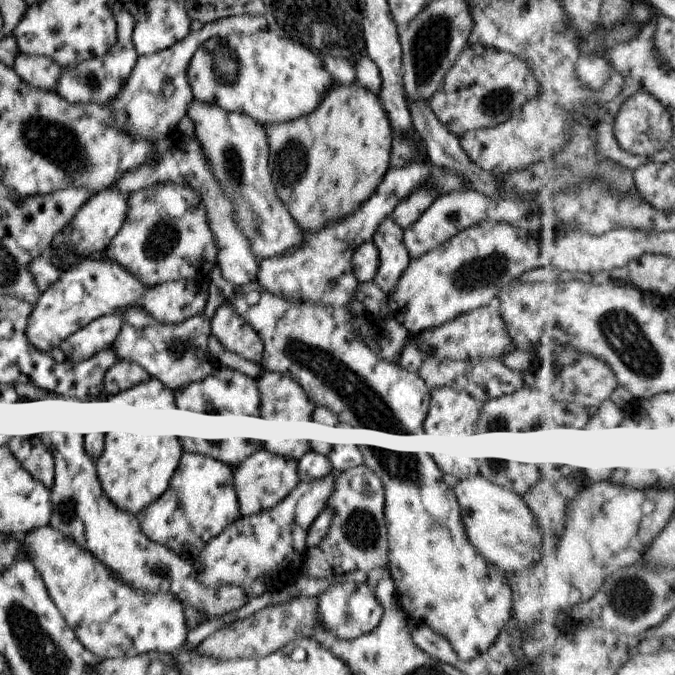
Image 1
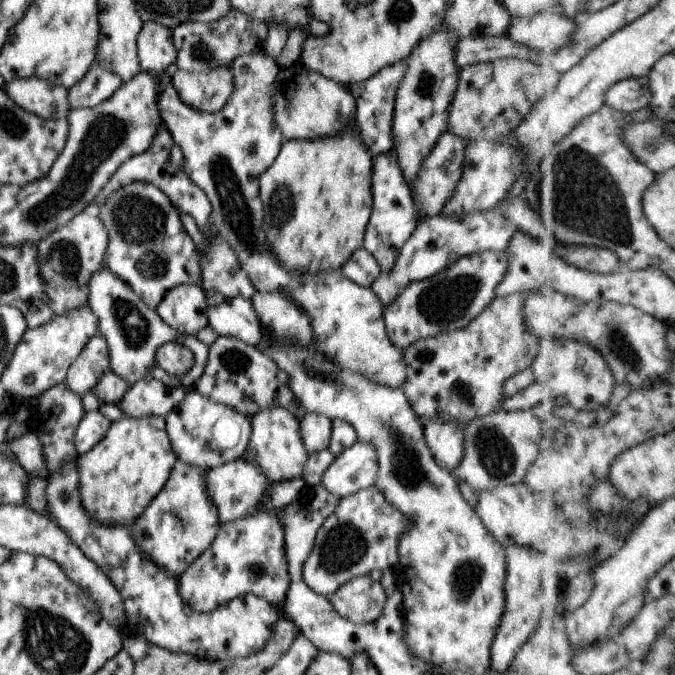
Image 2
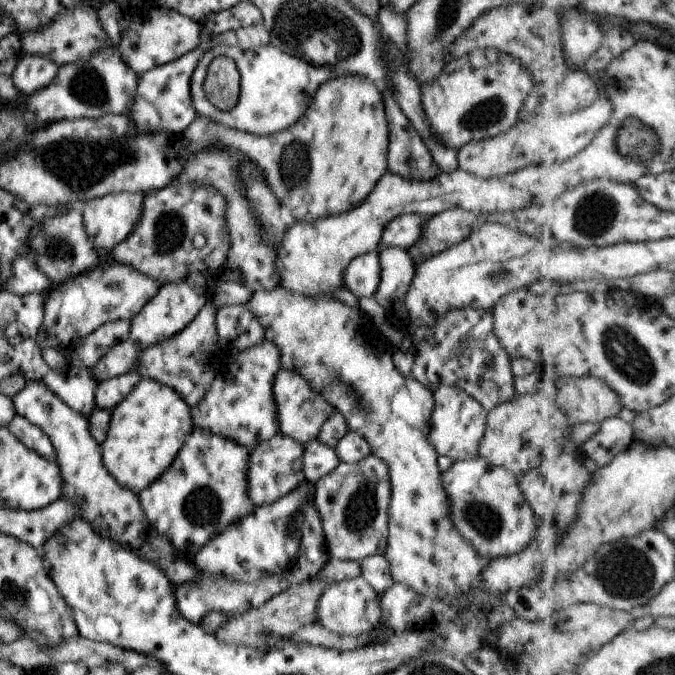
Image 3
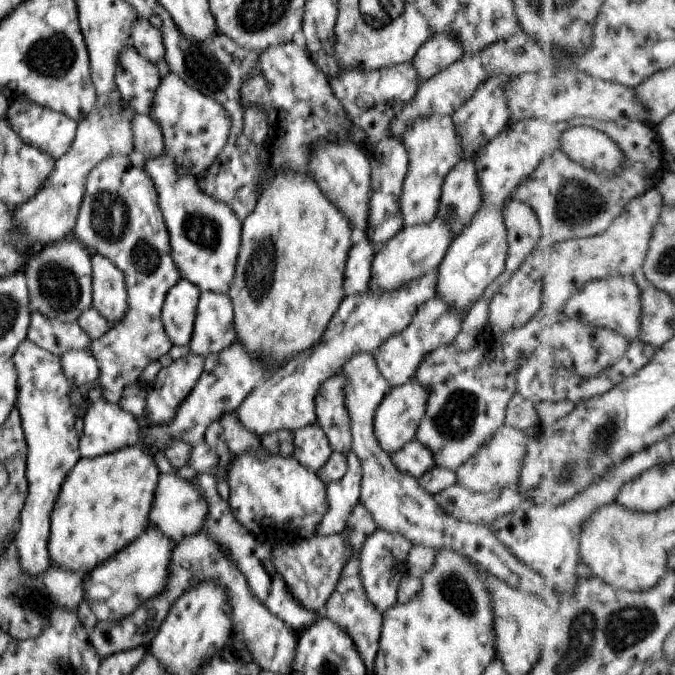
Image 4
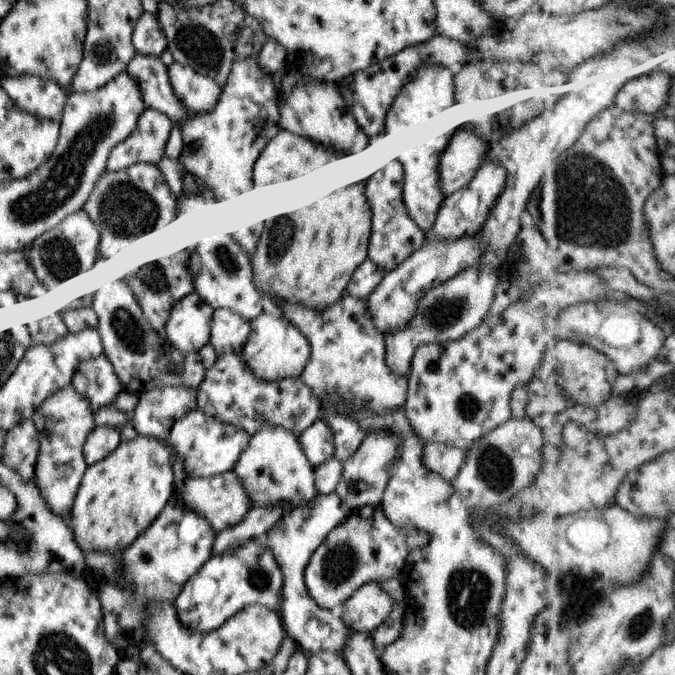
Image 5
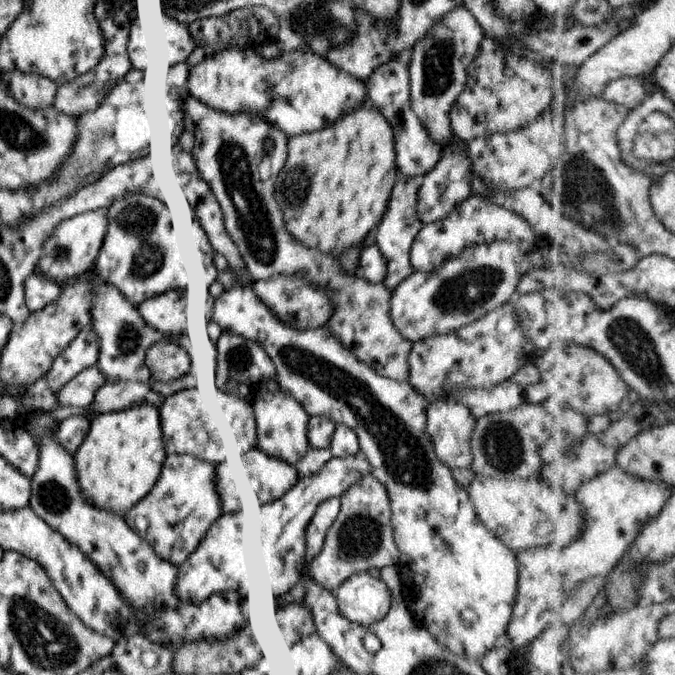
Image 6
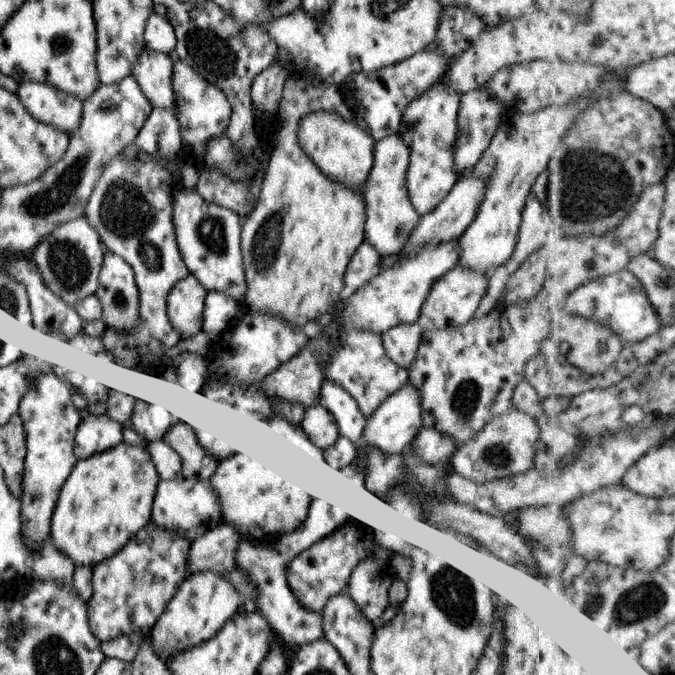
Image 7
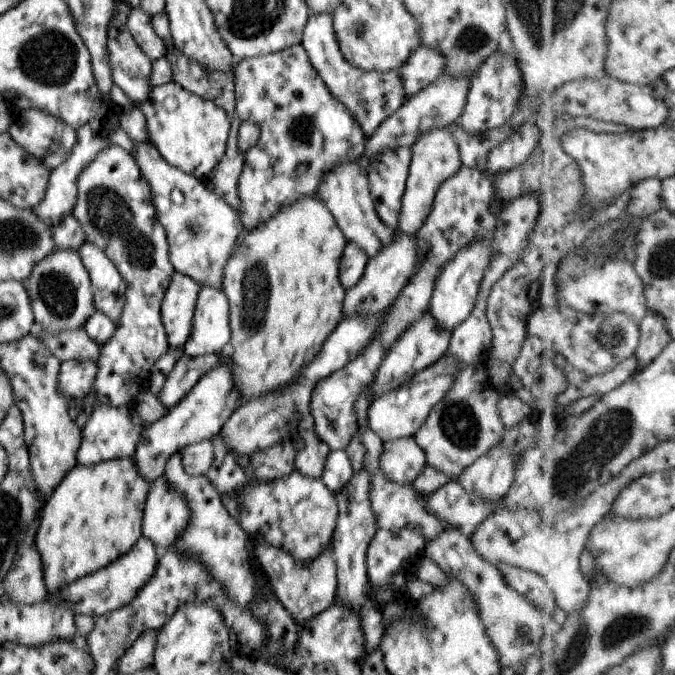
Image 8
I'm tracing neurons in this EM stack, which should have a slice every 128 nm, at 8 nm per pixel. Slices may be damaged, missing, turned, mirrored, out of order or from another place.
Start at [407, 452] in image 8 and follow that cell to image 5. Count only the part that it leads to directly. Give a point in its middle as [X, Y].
[446, 461]

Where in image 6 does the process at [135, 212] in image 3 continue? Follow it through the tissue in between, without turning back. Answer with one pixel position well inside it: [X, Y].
[73, 248]

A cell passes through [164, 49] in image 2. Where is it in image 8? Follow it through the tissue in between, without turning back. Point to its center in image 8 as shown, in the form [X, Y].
[140, 25]

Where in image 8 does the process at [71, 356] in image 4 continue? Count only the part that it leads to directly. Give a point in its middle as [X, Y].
[76, 380]

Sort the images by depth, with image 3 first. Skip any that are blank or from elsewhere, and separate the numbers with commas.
3, 1, 6, 2, 5, 7, 4, 8

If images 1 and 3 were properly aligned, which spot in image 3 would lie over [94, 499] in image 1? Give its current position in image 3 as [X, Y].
[94, 483]

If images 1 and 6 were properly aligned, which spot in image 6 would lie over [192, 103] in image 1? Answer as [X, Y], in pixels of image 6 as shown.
[201, 115]

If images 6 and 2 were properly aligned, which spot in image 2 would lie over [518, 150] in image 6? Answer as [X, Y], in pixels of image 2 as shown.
[507, 152]

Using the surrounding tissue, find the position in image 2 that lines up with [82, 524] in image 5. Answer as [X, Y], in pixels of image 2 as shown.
[77, 511]

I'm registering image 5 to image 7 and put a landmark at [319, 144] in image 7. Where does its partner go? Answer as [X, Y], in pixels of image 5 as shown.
[312, 137]

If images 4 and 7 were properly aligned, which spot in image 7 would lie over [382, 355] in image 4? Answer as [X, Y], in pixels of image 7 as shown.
[388, 345]

